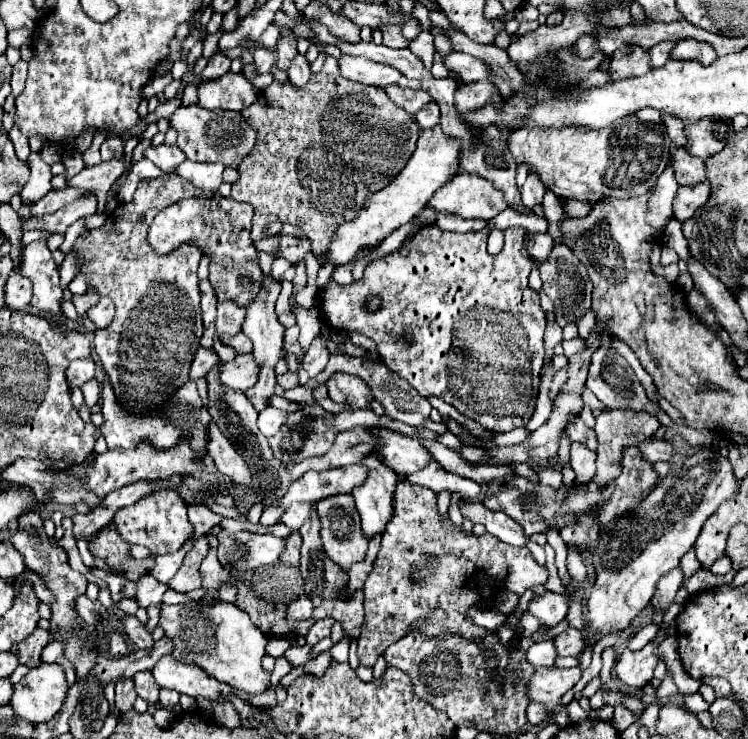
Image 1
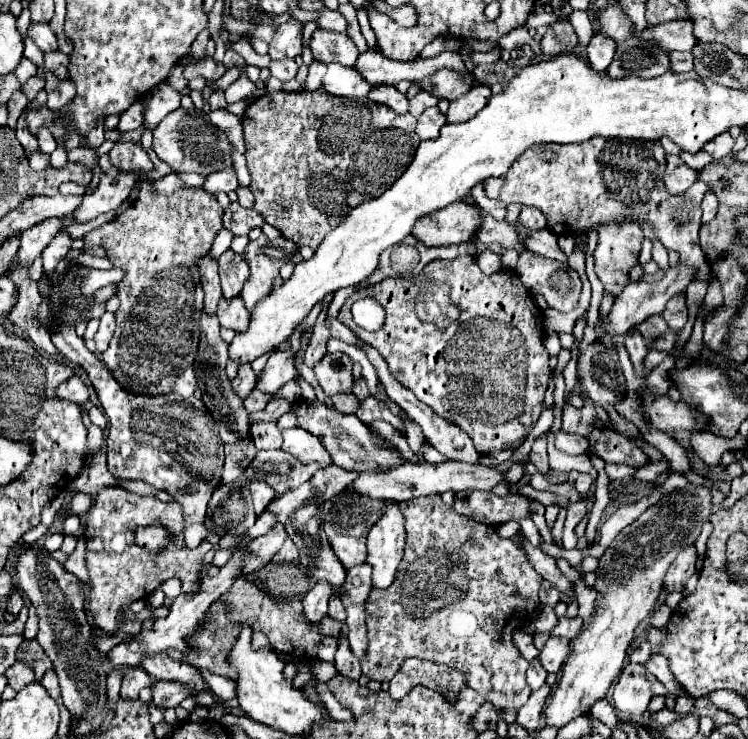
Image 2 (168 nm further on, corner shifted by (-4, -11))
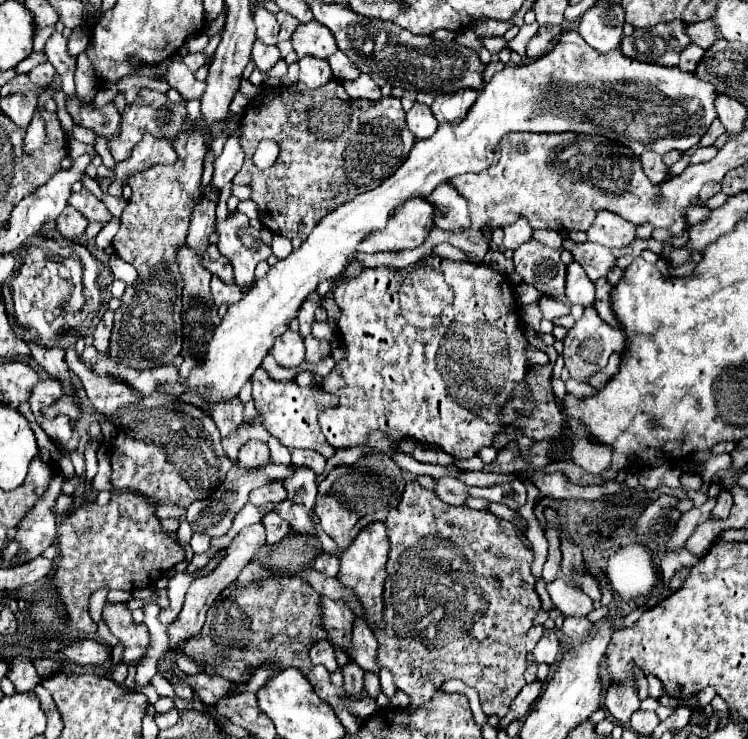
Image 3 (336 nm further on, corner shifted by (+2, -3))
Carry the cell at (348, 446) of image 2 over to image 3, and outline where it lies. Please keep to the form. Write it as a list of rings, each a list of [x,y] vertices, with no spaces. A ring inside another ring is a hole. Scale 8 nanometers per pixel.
[[[257,369],[253,373],[253,401],[257,411],[263,415],[263,425],[267,427],[267,431],[275,437],[279,437],[279,441],[293,449],[313,449],[317,453],[321,453],[323,457],[333,457],[335,455],[335,447],[331,447],[325,439],[323,439],[323,431],[319,427],[319,411],[325,411],[329,407],[336,407],[339,398],[334,394],[321,391],[321,385],[311,385],[301,389],[295,381],[273,381],[263,369]]]

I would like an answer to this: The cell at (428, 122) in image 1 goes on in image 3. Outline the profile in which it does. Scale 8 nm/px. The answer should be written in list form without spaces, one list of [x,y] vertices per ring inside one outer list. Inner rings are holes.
[[[415,101],[415,105],[407,111],[407,127],[419,137],[427,139],[437,131],[437,119],[431,113],[431,107],[425,103]]]

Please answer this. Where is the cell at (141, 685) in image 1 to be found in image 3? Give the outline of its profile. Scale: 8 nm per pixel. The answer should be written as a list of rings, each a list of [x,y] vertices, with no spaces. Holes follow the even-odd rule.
[[[195,673],[195,675],[183,675],[181,681],[189,683],[197,697],[203,703],[215,703],[221,697],[227,697],[227,693],[231,691],[233,683],[219,677],[219,675],[207,675],[207,673]]]

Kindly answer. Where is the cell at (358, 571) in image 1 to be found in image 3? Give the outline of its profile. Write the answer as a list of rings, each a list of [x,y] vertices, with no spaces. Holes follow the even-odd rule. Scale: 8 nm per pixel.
[[[365,619],[353,621],[353,633],[351,633],[351,655],[355,655],[355,663],[363,671],[379,673],[379,667],[375,665],[375,651],[377,651],[377,639],[373,631],[369,629]]]

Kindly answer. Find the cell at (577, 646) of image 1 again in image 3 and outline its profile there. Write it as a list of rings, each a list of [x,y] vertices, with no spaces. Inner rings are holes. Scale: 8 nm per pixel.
[[[545,631],[541,635],[541,639],[537,641],[535,649],[533,649],[533,657],[537,663],[547,663],[547,665],[553,665],[557,661],[557,655],[559,655],[559,649],[561,649],[561,643],[559,643],[559,637],[555,631]]]

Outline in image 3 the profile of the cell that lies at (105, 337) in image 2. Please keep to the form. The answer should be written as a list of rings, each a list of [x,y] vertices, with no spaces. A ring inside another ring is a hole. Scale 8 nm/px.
[[[105,311],[103,319],[99,321],[99,325],[95,327],[95,333],[93,333],[93,339],[95,339],[93,345],[97,347],[97,351],[107,351],[111,327],[113,327],[113,311]]]

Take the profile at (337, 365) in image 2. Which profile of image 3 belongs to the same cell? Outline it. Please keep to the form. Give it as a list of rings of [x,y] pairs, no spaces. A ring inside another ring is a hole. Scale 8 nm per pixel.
[[[309,335],[305,339],[305,361],[307,363],[319,363],[323,357],[327,357],[331,353],[331,343],[329,341],[321,341],[315,339],[313,335]]]

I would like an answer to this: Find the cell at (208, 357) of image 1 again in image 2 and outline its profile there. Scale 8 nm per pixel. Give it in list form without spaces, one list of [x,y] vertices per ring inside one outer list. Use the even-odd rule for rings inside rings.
[[[187,367],[179,377],[177,377],[177,381],[175,381],[175,385],[173,385],[173,391],[175,393],[179,393],[179,395],[183,395],[185,399],[187,397],[191,397],[193,395],[193,391],[197,389],[197,379],[195,379],[195,373],[193,373],[193,369],[191,367]]]

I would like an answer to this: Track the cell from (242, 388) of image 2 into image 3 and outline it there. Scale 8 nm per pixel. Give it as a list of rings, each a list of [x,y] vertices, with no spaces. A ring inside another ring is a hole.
[[[239,397],[216,404],[204,402],[201,407],[207,413],[210,412],[209,415],[215,421],[215,425],[217,425],[217,429],[219,429],[222,437],[230,435],[237,429],[237,425],[243,421],[243,405],[241,405]]]

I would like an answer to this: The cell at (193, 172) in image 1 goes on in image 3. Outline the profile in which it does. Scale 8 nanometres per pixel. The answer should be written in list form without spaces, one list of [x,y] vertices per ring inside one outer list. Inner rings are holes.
[[[239,131],[233,135],[233,137],[229,137],[229,141],[225,143],[225,147],[223,147],[223,153],[215,159],[215,163],[213,163],[213,183],[217,185],[217,187],[225,187],[225,185],[229,185],[231,183],[231,179],[235,177],[235,173],[241,169],[241,165],[243,165],[243,149],[241,149],[241,145],[239,145],[239,139],[237,139],[237,135],[239,135]]]

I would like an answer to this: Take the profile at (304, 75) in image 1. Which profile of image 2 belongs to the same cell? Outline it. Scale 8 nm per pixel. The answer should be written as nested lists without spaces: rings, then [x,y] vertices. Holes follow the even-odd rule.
[[[279,59],[279,61],[271,61],[269,63],[269,71],[279,81],[291,81],[291,79],[295,79],[297,65],[295,65],[293,59]]]

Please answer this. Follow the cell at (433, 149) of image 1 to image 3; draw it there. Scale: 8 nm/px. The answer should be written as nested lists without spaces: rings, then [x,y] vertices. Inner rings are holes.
[[[575,29],[561,33],[559,43],[547,55],[527,65],[507,65],[493,75],[463,121],[441,123],[431,139],[417,139],[405,163],[387,181],[325,215],[299,249],[287,259],[277,261],[263,279],[257,279],[251,291],[227,309],[207,345],[203,365],[191,369],[185,389],[193,391],[199,387],[199,395],[207,401],[223,401],[239,395],[245,381],[273,347],[275,337],[283,335],[289,323],[297,319],[303,299],[307,299],[321,281],[339,277],[349,257],[357,251],[357,245],[371,235],[371,231],[381,231],[395,213],[395,207],[411,197],[431,195],[435,187],[457,175],[485,171],[503,135],[515,131],[573,131],[603,135],[627,145],[635,155],[643,151],[663,155],[671,149],[685,151],[699,143],[701,135],[717,117],[717,97],[715,85],[699,79],[695,73],[679,71],[679,67],[639,63],[621,55],[617,49],[595,57],[595,51],[583,43]]]

